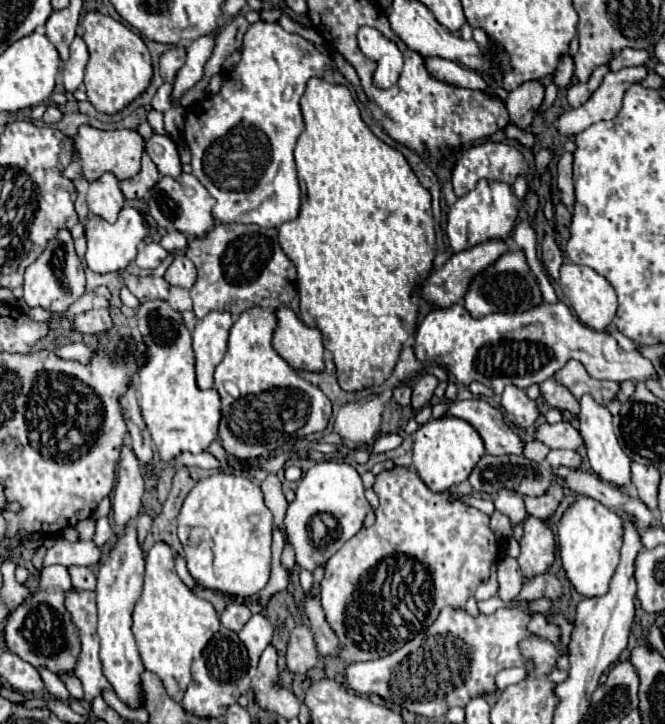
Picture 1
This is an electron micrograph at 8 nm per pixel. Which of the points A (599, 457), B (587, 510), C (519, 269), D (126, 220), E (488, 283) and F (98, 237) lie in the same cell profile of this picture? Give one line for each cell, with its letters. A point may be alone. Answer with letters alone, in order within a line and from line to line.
A
B
C E
D F

